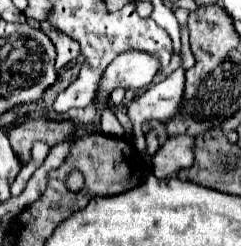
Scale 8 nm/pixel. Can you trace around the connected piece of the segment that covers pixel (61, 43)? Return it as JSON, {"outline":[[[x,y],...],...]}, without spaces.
{"outline":[[[42,26],[42,30],[46,32],[46,36],[52,40],[52,44],[56,46],[58,58],[56,58],[56,66],[62,68],[64,64],[72,62],[78,56],[78,44],[72,38],[66,38],[66,34],[58,34],[56,30],[50,30],[50,26]]]}

